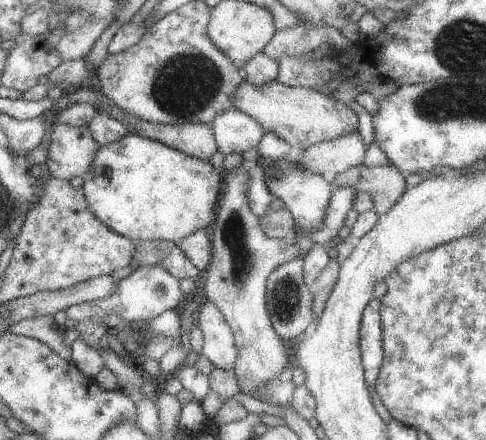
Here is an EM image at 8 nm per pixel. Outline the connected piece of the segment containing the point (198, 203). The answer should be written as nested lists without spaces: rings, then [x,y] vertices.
[[[126,134],[120,141],[100,146],[90,169],[82,176],[81,189],[90,213],[114,233],[137,242],[152,239],[179,243],[199,229],[212,225],[224,176],[224,171],[214,168],[209,160],[186,155],[141,135]]]

